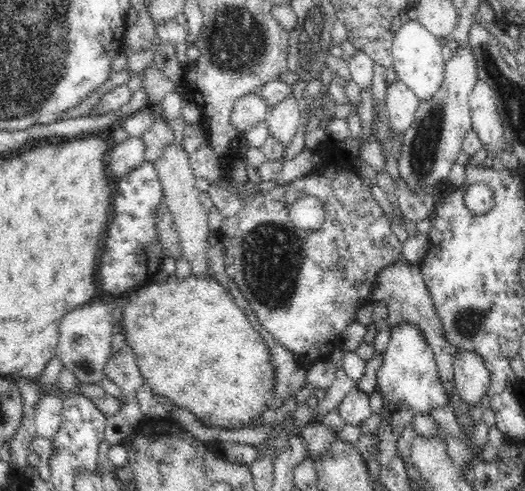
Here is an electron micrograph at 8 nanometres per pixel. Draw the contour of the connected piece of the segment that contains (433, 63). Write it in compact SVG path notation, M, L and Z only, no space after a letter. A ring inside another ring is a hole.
M407 21L402 24L392 39L392 57L396 80L409 87L419 98L427 101L441 88L445 80L445 58L441 53L441 44L420 22Z

